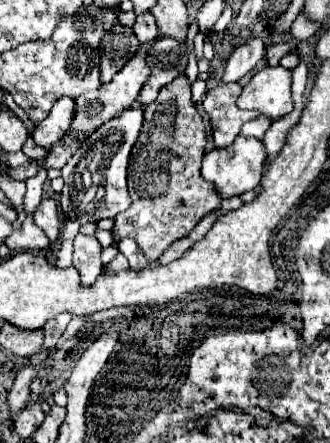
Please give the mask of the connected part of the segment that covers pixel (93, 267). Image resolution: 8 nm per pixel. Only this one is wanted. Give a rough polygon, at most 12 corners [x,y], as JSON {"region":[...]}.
{"region":[[96,236],[74,238],[74,268],[82,286],[102,274],[102,246]]}

